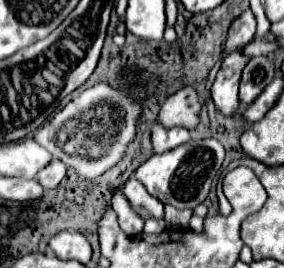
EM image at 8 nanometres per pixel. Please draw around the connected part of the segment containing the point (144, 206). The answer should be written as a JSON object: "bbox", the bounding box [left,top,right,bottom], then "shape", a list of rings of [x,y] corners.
{"bbox":[125,175,163,219],"shape":[[[133,175],[129,177],[129,181],[125,183],[125,195],[131,201],[133,209],[143,217],[155,217],[161,219],[163,217],[163,203],[159,199],[155,199]]]}

